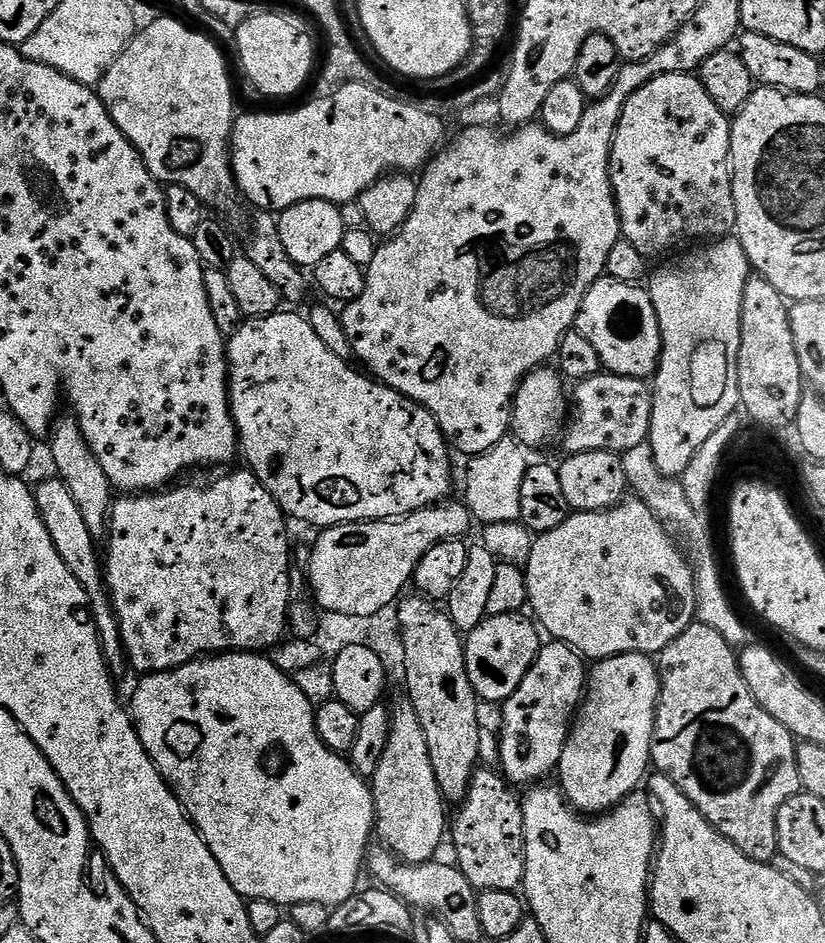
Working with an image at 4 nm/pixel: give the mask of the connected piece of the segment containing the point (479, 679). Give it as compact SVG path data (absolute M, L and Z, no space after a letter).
M524 614L487 615L473 632L467 633L464 640L466 674L470 678L470 686L485 705L503 705L512 697L514 690L522 686L522 678L526 678L540 653L540 636L541 629Z

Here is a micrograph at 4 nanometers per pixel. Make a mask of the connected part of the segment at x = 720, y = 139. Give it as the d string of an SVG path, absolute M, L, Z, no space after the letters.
M664 72L661 76L656 76L650 82L646 82L646 86L642 86L634 94L630 94L630 98L622 110L622 118L618 122L612 143L612 189L616 195L623 239L634 242L634 246L637 247L640 254L649 258L664 255L667 257L693 242L715 242L731 237L735 233L736 211L734 210L734 190L732 189L731 133L732 125L729 117L716 105L714 98L710 98L710 94L704 89L704 83L701 82L699 75L686 72Z

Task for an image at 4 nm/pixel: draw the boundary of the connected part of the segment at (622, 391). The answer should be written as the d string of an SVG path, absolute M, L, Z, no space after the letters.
M601 374L581 380L573 388L576 389L570 392L570 419L562 432L565 453L606 450L623 454L647 441L652 417L652 389L648 380Z

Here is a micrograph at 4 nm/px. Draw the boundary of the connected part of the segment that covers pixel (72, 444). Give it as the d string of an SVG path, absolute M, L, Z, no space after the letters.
M61 415L50 432L52 460L56 463L55 475L62 482L66 482L66 490L70 490L70 495L74 497L74 502L90 534L100 538L105 535L108 518L112 515L114 489L112 483L106 478L106 470L102 470L98 458L94 458L94 450L90 450L90 442L86 442L75 415L67 415L64 417Z

